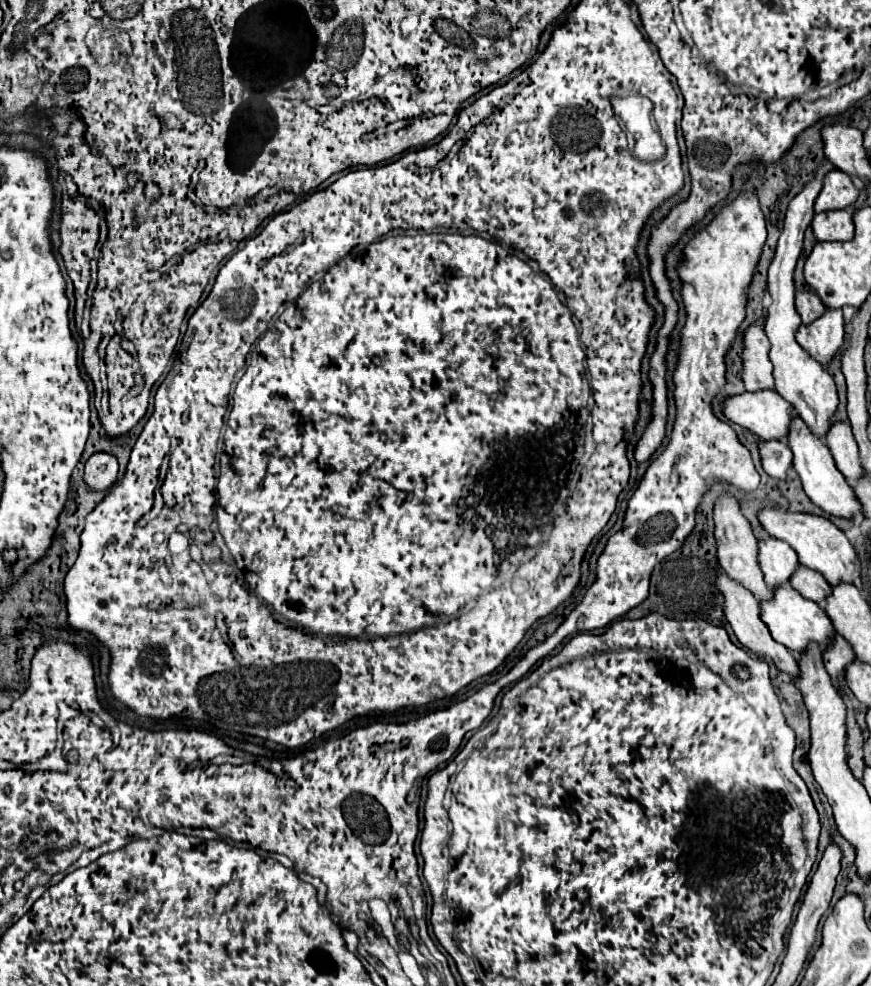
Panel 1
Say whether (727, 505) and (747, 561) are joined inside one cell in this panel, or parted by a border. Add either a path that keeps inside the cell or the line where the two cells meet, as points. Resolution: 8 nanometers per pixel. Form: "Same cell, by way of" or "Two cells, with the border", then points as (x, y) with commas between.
Same cell, by way of (744, 543)

